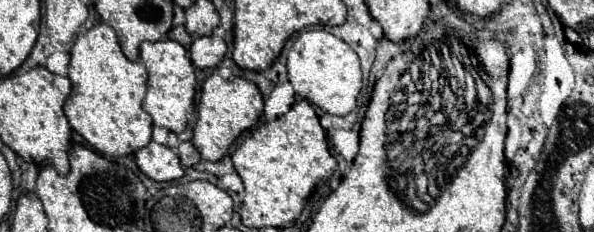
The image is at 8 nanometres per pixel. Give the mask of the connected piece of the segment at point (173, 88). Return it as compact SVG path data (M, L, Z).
M174 39L144 41L140 45L140 57L150 73L148 89L142 107L150 113L154 125L164 127L172 133L180 133L188 123L188 113L192 111L194 99L194 63L190 61L188 51Z

